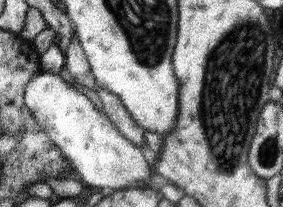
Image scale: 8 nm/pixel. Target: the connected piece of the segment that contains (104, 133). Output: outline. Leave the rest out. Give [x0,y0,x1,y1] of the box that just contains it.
[24,71,152,190]

